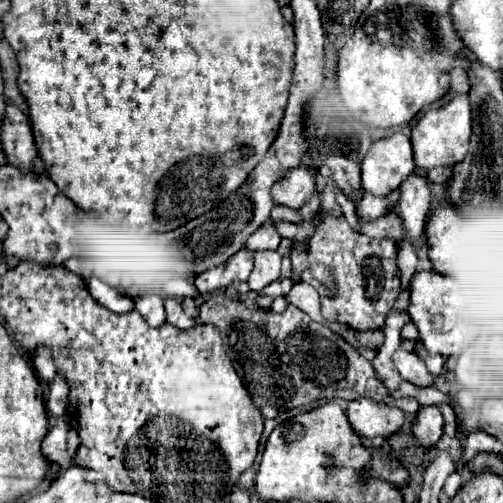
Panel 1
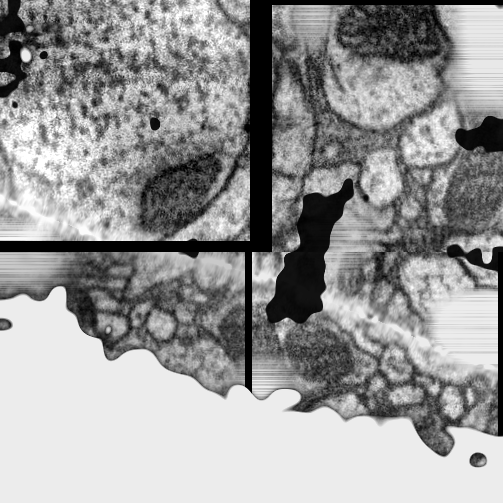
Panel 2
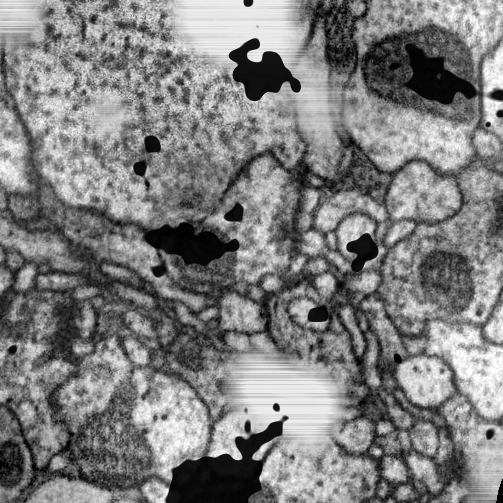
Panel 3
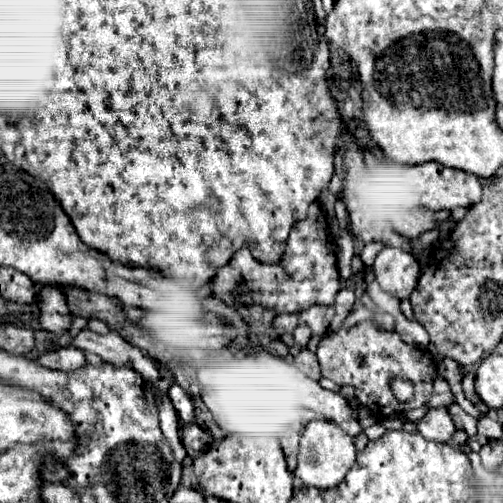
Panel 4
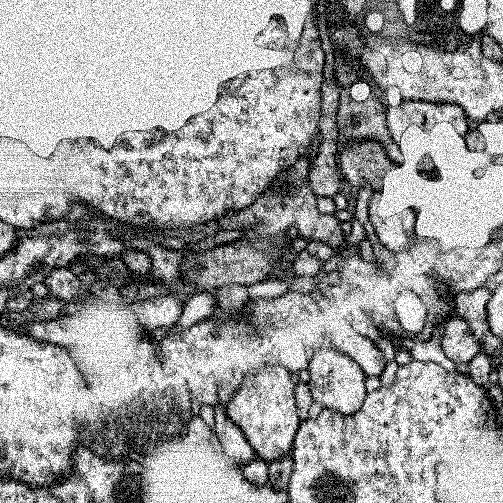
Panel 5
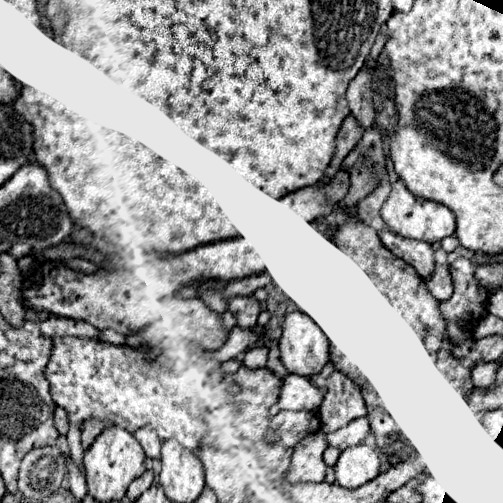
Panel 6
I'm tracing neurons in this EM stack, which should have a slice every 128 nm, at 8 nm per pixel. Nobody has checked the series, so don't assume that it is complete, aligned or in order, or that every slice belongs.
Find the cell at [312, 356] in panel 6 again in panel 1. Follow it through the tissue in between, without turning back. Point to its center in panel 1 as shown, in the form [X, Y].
[390, 161]

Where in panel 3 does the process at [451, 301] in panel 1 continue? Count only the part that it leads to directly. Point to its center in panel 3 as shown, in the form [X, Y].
[427, 382]

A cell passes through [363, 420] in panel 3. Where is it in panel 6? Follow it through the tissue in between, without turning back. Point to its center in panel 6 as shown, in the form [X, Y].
[308, 467]

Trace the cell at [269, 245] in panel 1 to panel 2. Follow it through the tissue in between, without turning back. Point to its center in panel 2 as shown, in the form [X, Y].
[291, 242]

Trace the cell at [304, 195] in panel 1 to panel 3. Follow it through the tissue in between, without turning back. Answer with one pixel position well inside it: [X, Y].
[346, 203]

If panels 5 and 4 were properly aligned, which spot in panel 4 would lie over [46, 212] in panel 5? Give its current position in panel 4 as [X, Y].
[57, 260]

